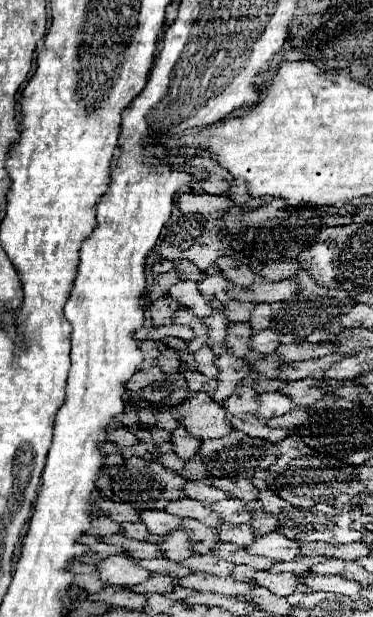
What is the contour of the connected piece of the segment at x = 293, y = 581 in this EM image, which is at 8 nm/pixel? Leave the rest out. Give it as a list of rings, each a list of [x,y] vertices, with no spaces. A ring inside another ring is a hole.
[[[239,565],[233,571],[233,577],[239,581],[249,581],[253,585],[263,585],[271,589],[275,595],[291,595],[291,593],[309,593],[309,587],[293,573],[271,573],[271,571],[257,571],[247,565]]]

